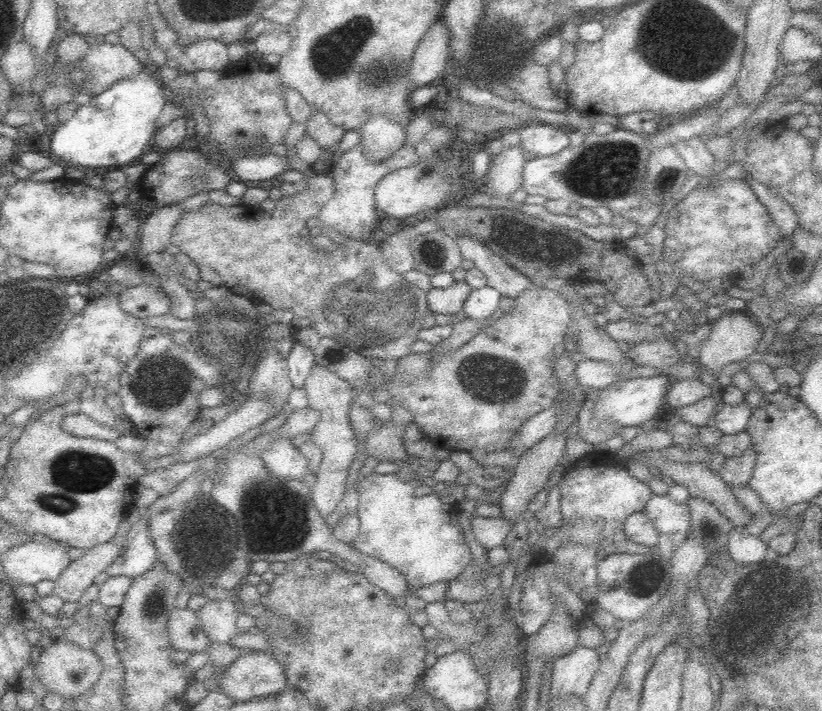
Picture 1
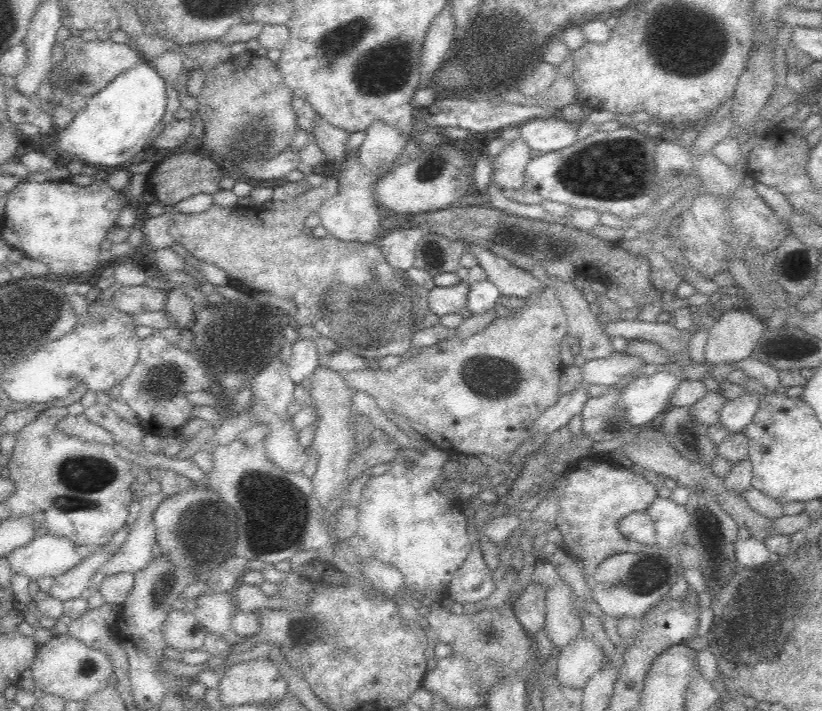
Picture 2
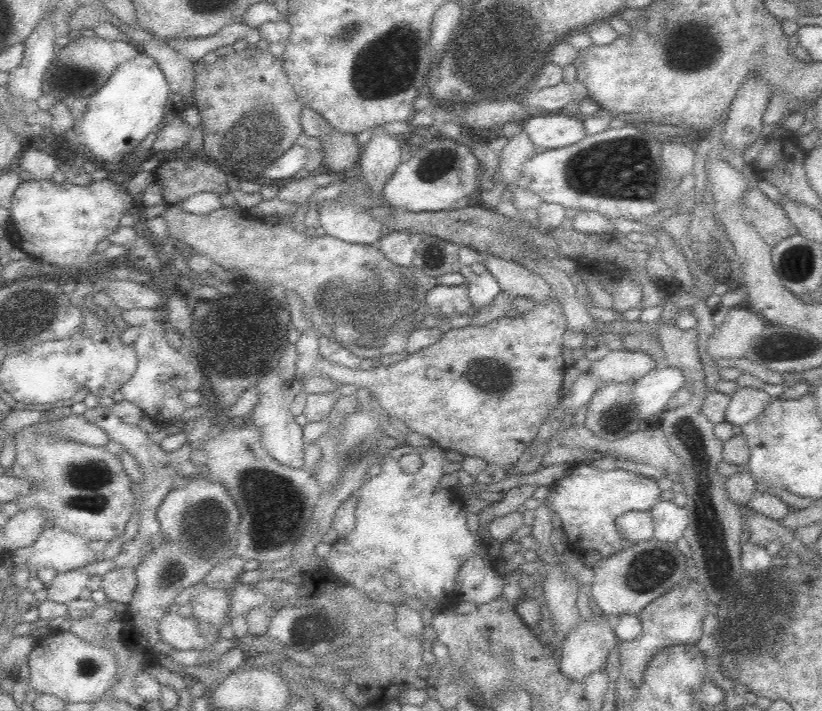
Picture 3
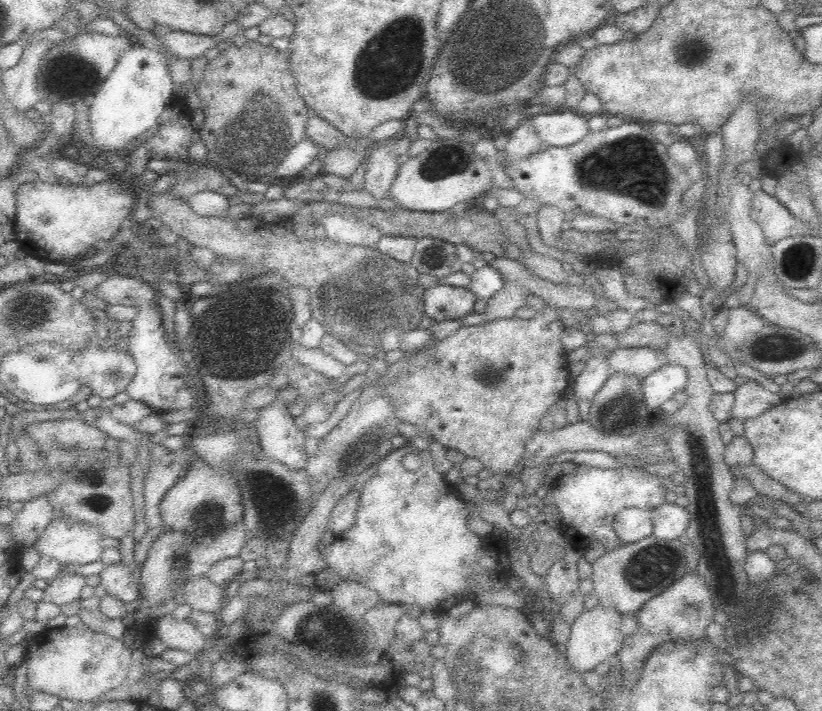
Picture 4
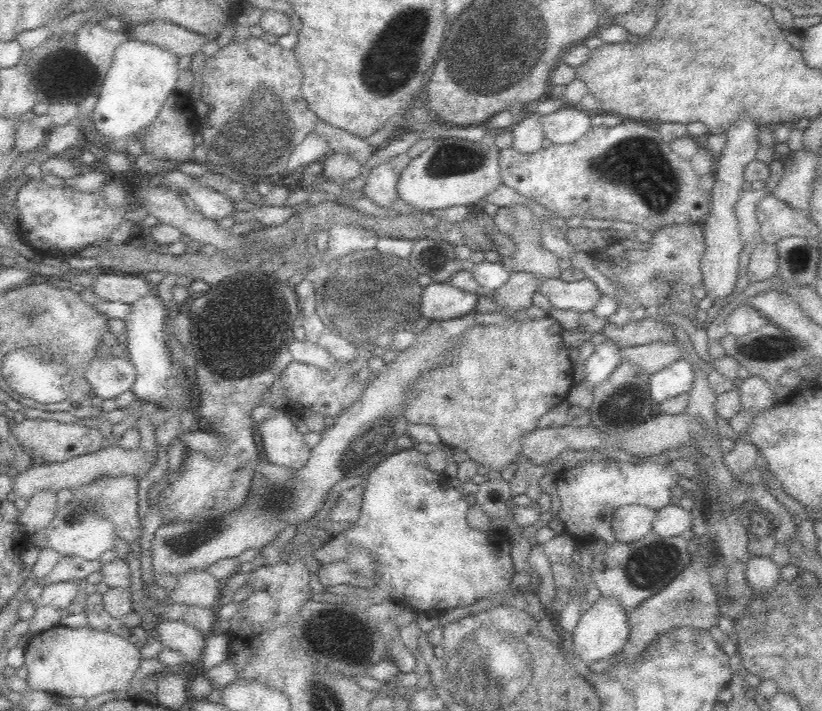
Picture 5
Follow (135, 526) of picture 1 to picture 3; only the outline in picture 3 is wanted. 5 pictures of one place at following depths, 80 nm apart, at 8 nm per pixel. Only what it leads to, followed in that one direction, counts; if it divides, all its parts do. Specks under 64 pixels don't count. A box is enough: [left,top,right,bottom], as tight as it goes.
[83,404,196,576]

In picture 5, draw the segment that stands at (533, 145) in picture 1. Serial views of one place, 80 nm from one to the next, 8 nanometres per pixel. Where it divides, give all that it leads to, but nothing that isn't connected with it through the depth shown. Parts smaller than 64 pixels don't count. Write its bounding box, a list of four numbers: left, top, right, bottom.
[542,106,591,144]

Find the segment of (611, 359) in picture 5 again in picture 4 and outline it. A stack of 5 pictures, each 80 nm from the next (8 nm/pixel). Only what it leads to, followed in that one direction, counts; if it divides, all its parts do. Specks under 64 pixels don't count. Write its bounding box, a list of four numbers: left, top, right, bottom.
[568,350,609,400]

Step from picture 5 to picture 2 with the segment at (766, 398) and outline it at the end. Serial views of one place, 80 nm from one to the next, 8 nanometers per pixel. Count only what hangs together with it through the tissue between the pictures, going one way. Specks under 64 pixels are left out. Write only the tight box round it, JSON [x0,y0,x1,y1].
[718,390,760,433]

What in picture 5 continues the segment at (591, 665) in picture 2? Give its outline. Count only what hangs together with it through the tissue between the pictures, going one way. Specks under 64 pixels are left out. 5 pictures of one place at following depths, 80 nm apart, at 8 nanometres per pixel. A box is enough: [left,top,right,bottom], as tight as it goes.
[571,596,630,666]

